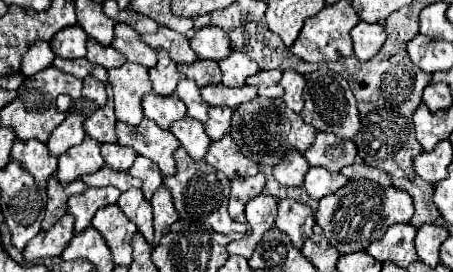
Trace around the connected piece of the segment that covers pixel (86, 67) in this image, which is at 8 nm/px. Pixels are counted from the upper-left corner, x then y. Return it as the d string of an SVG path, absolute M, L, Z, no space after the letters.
M55 57L53 63L55 63L61 71L65 71L65 73L71 73L71 75L93 75L93 77L97 77L99 81L103 81L103 83L107 85L107 93L109 93L107 105L111 103L113 97L111 97L111 87L109 87L109 81L107 81L107 69L89 63L85 57L81 57L81 59L63 59L63 57Z

